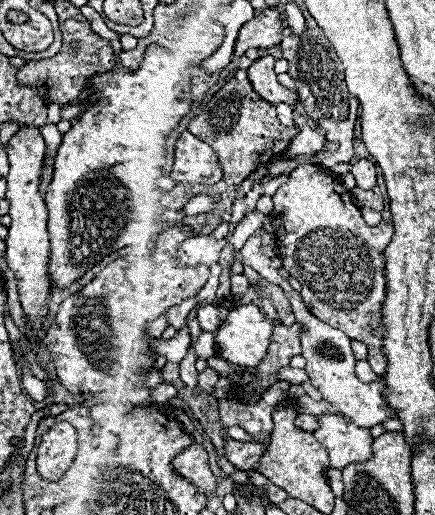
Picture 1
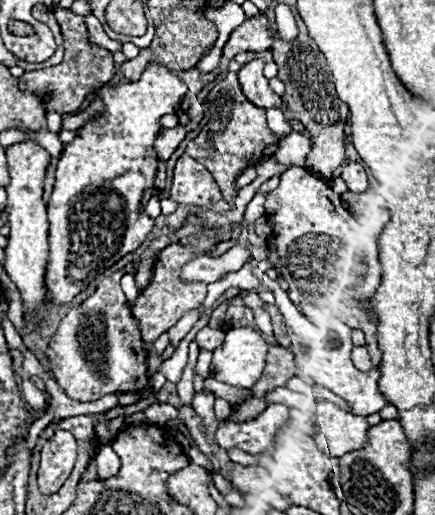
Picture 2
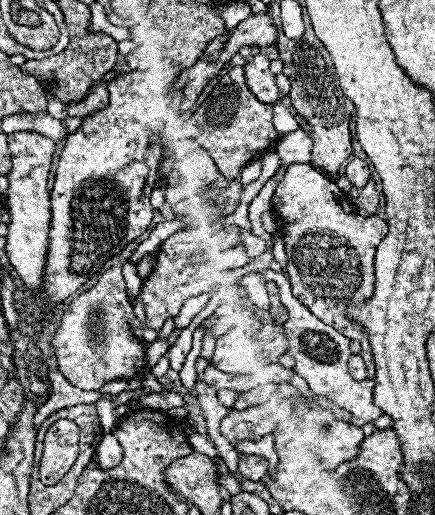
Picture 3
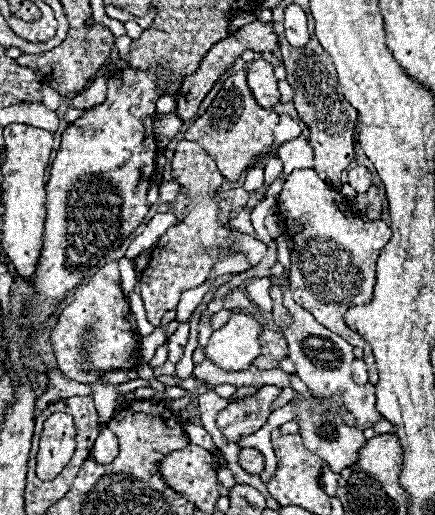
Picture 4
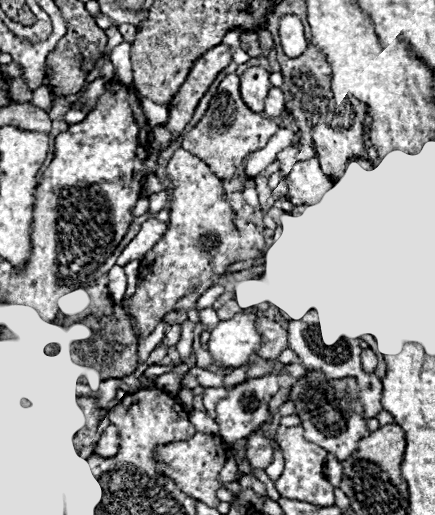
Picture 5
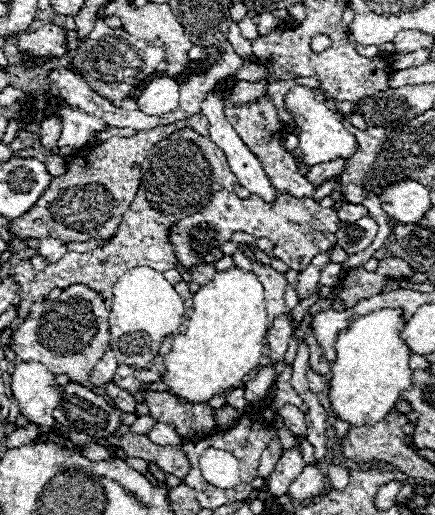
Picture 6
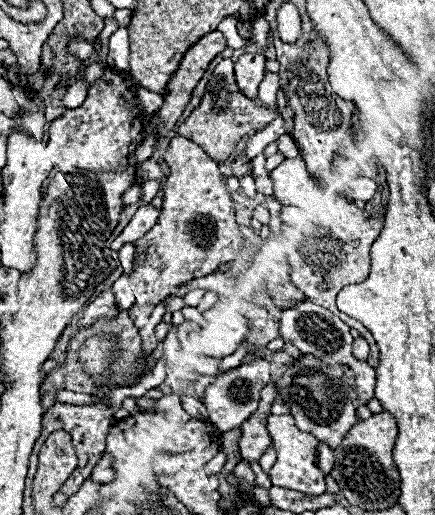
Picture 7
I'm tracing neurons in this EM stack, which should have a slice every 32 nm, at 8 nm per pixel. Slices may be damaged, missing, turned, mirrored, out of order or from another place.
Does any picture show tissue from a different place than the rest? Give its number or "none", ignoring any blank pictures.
6

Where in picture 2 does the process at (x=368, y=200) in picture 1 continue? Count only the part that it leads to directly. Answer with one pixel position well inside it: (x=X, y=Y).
(x=357, y=204)

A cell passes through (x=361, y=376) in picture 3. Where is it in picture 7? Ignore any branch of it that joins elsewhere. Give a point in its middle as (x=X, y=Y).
(x=361, y=349)

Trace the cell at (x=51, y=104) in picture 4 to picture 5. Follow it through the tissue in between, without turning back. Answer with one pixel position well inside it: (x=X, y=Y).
(x=42, y=98)

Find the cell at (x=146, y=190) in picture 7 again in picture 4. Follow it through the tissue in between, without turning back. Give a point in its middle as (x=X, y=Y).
(x=169, y=191)

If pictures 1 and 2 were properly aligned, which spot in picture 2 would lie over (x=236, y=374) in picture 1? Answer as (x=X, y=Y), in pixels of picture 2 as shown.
(x=233, y=395)

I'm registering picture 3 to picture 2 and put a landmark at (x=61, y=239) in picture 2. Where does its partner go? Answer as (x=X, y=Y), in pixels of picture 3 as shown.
(x=65, y=229)

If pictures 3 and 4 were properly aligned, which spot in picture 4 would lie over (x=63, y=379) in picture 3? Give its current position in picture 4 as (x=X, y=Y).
(x=60, y=373)

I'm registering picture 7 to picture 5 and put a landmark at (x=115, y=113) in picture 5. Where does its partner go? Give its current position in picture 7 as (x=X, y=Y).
(x=111, y=99)

